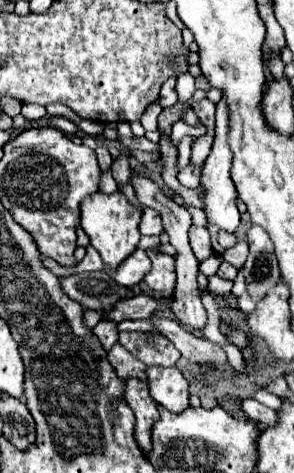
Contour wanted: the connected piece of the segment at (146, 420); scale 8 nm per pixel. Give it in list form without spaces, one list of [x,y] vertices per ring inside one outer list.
[[[128,379],[126,383],[126,401],[128,407],[136,415],[136,441],[142,447],[142,451],[148,455],[150,451],[150,427],[158,419],[158,409],[154,399],[148,393],[148,385],[138,379]]]

